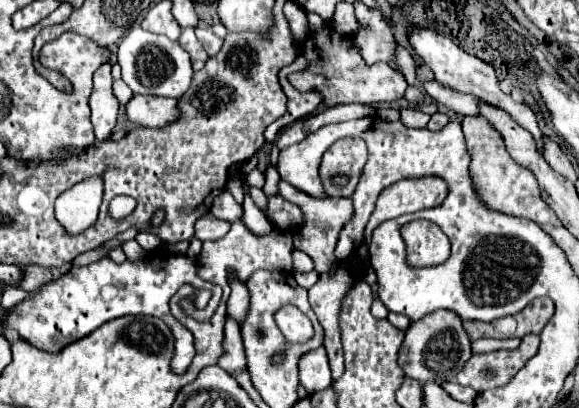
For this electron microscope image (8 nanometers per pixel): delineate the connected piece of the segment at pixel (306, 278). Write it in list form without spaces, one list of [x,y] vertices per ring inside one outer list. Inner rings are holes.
[[[311,270],[311,272],[307,272],[307,274],[293,274],[293,276],[295,276],[297,284],[303,286],[303,288],[307,288],[307,290],[319,280],[319,274],[317,274],[315,270]]]

